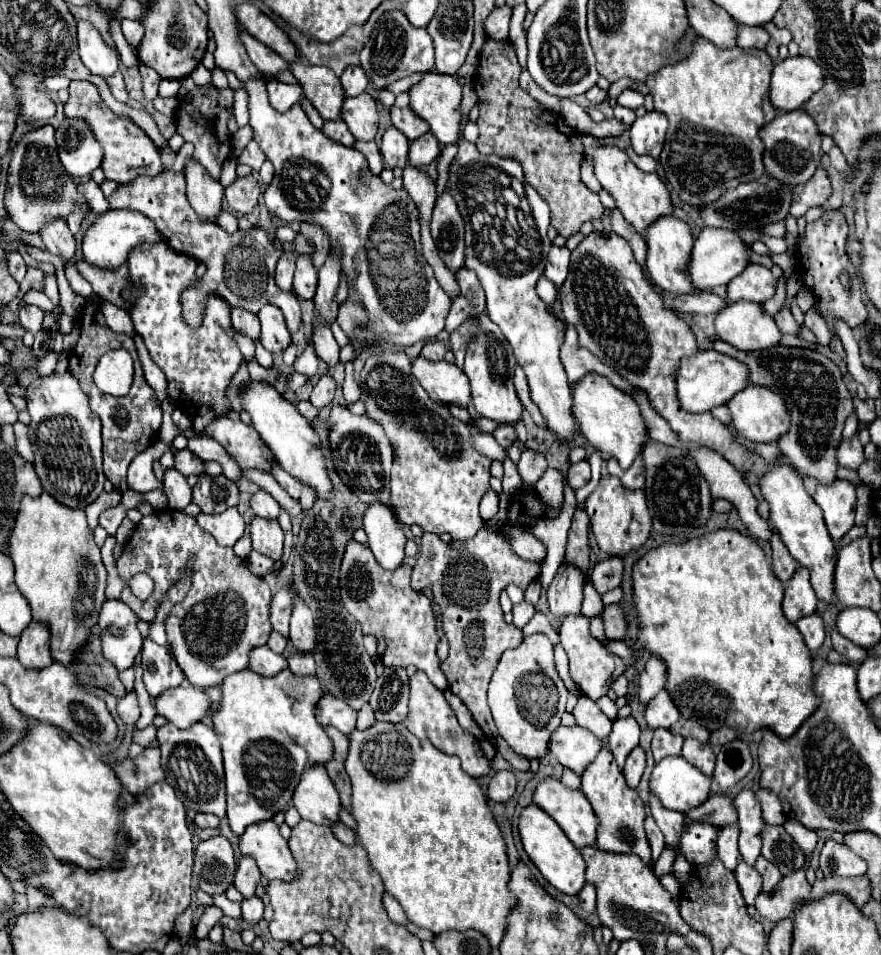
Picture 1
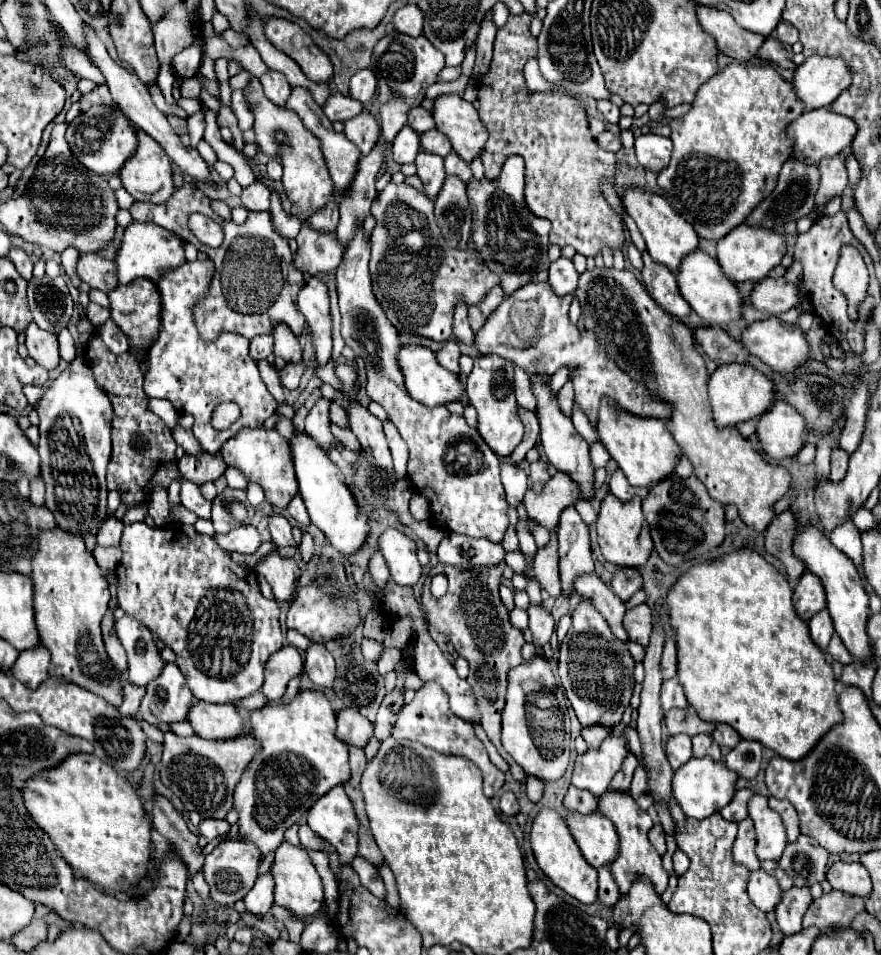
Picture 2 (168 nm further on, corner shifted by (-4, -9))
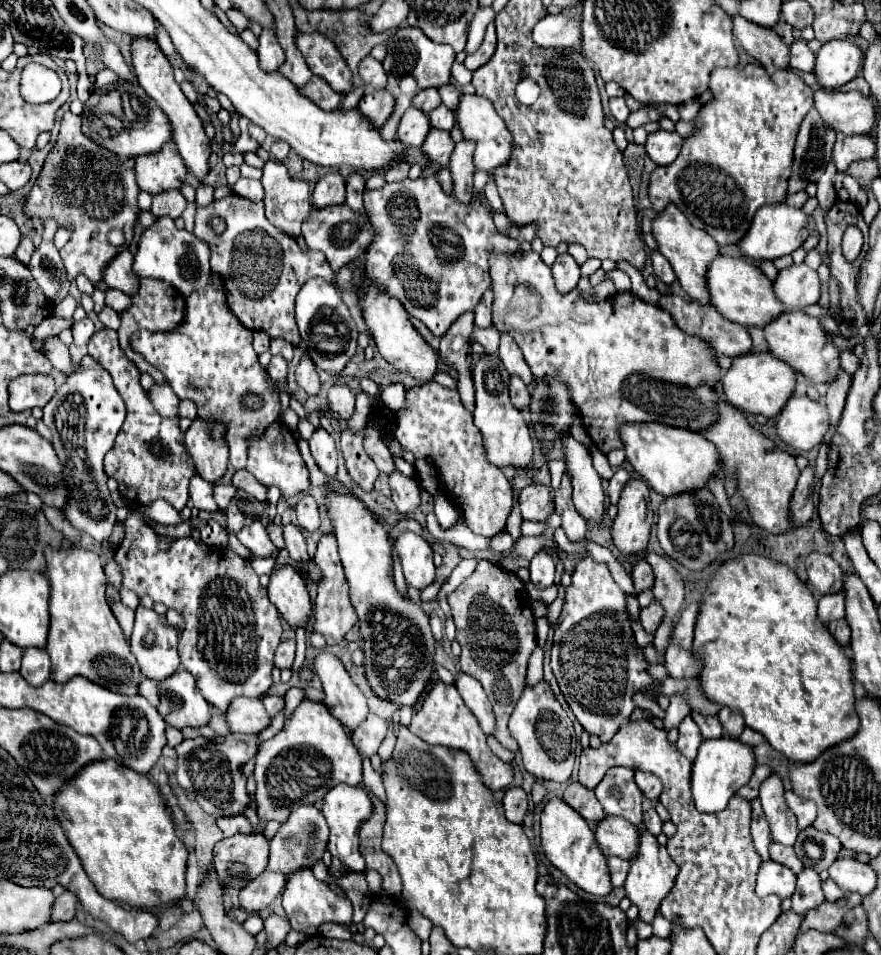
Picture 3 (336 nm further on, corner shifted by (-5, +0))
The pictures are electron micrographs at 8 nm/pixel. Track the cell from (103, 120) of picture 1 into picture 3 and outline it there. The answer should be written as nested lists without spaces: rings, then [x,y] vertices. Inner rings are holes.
[[[168,141],[158,153],[136,157],[136,181],[142,191],[150,195],[180,189],[186,175],[186,165],[172,141]]]

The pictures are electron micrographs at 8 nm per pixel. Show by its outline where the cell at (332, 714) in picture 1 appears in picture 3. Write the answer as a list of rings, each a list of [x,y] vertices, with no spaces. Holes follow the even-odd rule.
[[[370,713],[366,717],[366,721],[362,721],[362,725],[358,725],[358,729],[352,735],[352,743],[356,745],[356,749],[364,755],[374,755],[382,743],[386,735],[386,721],[380,719],[378,715]]]

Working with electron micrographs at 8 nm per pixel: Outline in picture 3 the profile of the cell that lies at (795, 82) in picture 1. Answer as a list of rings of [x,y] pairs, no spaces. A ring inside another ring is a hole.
[[[834,39],[820,47],[814,63],[814,77],[820,87],[838,89],[862,69],[862,51],[846,39]]]

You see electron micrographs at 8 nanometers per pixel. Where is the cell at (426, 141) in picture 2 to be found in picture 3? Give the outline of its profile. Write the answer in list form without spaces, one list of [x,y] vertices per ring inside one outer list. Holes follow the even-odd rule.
[[[440,105],[438,109],[434,109],[434,113],[428,115],[430,117],[430,127],[432,129],[442,129],[442,131],[452,131],[454,127],[454,113],[446,107],[446,105]]]

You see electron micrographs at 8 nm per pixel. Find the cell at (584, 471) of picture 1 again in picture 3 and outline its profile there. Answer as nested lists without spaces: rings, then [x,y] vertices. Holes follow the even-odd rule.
[[[532,483],[518,493],[522,519],[530,521],[546,521],[554,513],[554,497],[550,489],[542,483]]]

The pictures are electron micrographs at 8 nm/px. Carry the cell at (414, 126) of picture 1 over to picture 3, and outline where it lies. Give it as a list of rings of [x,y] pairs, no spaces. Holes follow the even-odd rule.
[[[434,87],[420,91],[420,93],[414,97],[414,101],[412,101],[412,105],[414,105],[416,109],[424,111],[424,113],[434,111],[440,103],[442,103],[442,101],[440,101],[440,95],[438,95],[438,91],[436,91]]]

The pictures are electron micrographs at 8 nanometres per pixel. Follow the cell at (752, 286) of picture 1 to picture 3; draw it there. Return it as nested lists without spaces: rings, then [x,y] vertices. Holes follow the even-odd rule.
[[[804,263],[782,269],[774,279],[772,287],[778,295],[778,301],[784,303],[788,311],[804,309],[806,305],[816,303],[820,297],[818,273]]]

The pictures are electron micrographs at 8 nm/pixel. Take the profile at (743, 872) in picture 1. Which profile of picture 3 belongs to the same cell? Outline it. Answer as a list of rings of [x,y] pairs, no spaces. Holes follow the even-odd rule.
[[[762,861],[762,869],[758,871],[756,893],[758,897],[776,895],[780,899],[790,899],[796,887],[796,875],[782,863]]]

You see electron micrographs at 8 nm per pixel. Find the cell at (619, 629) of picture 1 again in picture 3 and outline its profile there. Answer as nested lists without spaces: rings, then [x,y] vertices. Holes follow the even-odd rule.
[[[650,603],[648,607],[640,609],[640,623],[646,629],[646,633],[654,633],[658,629],[662,617],[664,617],[664,609],[658,603]]]

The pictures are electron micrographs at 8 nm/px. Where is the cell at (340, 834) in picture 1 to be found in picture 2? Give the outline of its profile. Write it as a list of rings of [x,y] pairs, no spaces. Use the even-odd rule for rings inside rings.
[[[357,856],[357,858],[353,860],[353,870],[357,872],[361,884],[363,884],[373,896],[377,896],[379,900],[385,900],[385,886],[383,886],[383,880],[381,880],[381,876],[379,876],[379,872],[377,872],[375,866],[371,866],[365,858],[359,858],[359,856]]]

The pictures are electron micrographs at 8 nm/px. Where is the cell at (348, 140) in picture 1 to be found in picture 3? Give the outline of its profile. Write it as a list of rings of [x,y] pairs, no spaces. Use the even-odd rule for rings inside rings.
[[[368,91],[360,103],[358,111],[372,123],[372,125],[384,125],[384,121],[394,111],[394,97],[388,91]]]

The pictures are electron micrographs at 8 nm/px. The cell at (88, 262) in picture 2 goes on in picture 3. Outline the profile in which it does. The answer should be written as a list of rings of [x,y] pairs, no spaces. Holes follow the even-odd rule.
[[[120,251],[108,265],[106,271],[102,271],[102,281],[108,287],[120,289],[126,295],[134,293],[138,289],[138,277],[132,275],[132,253],[130,251]]]

